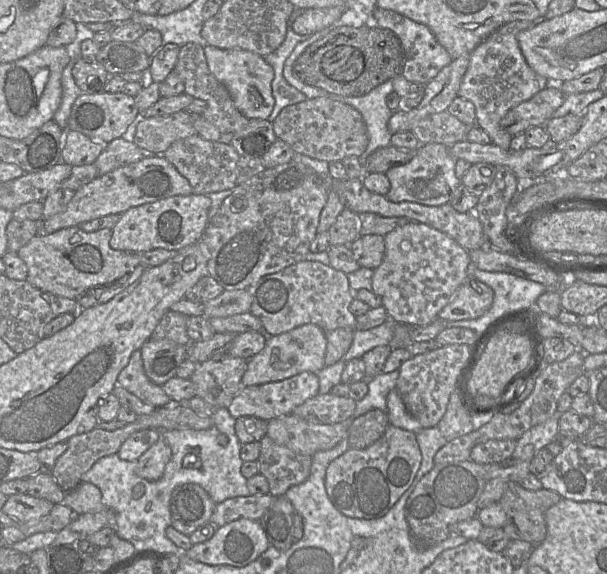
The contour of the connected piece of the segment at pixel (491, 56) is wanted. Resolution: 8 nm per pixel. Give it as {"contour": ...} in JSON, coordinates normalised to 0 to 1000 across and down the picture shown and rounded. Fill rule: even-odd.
{"contour":[[[843,37],[804,61],[774,96],[755,167],[776,176],[784,192],[784,218],[807,239],[809,247],[832,261],[840,260],[843,237],[827,225],[824,211],[834,197],[858,178],[876,171],[908,141],[885,129],[868,110],[853,73],[853,59],[876,49],[883,38]]]}

